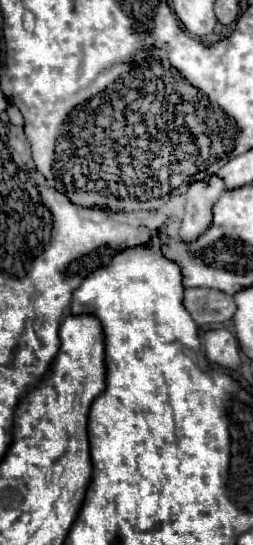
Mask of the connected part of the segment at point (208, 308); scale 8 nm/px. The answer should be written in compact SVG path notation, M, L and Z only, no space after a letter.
M185 289L183 303L197 325L225 323L237 311L233 295L215 289Z

